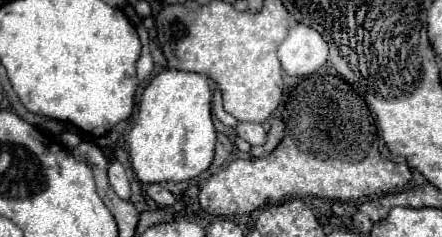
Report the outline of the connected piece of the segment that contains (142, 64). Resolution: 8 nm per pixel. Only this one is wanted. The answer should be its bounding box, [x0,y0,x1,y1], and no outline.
[137,43,153,79]

